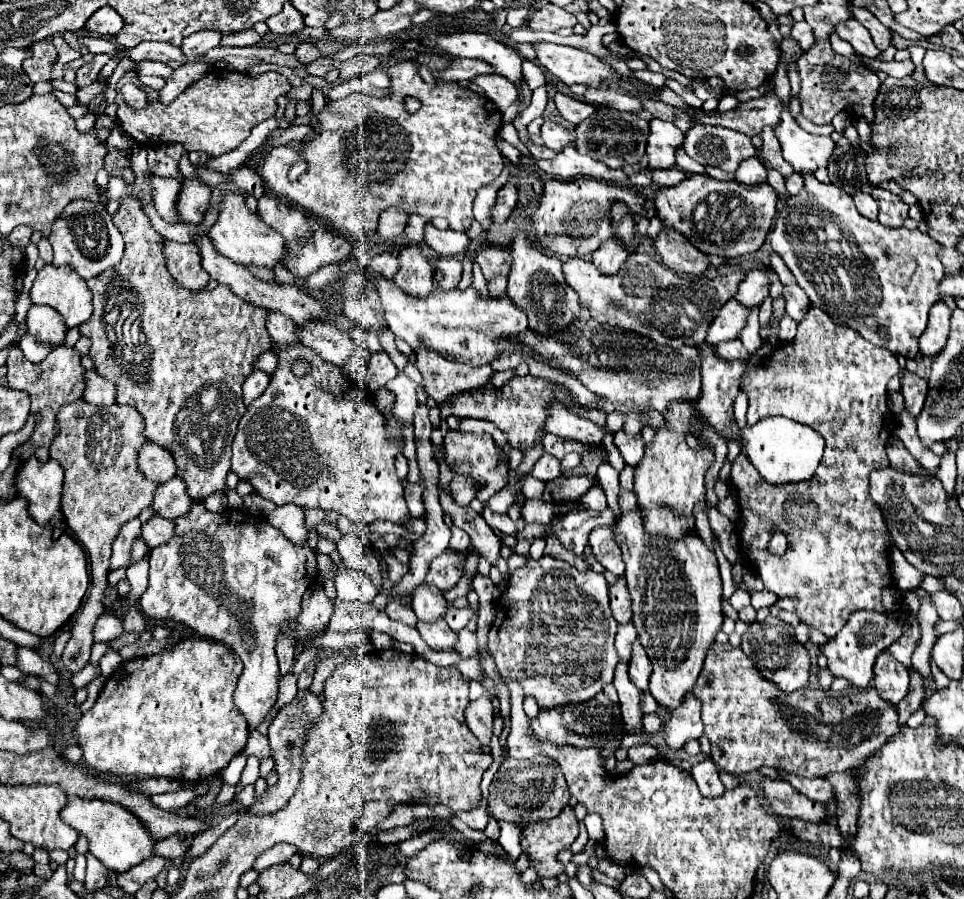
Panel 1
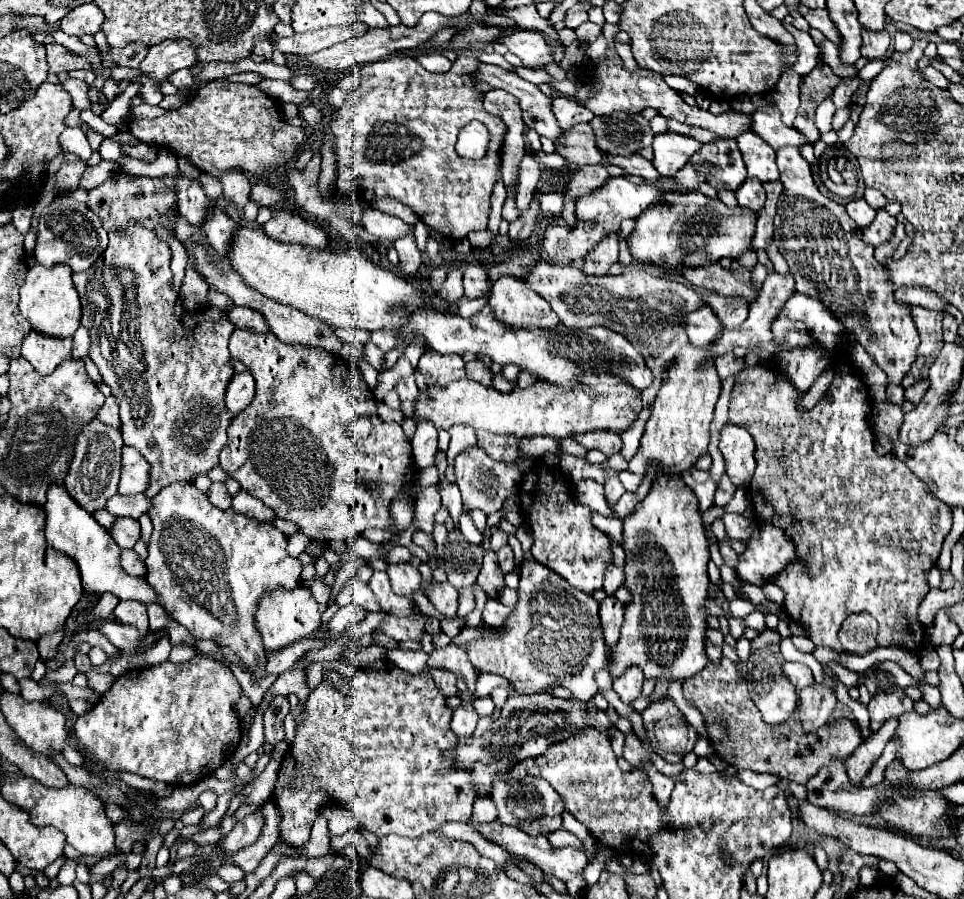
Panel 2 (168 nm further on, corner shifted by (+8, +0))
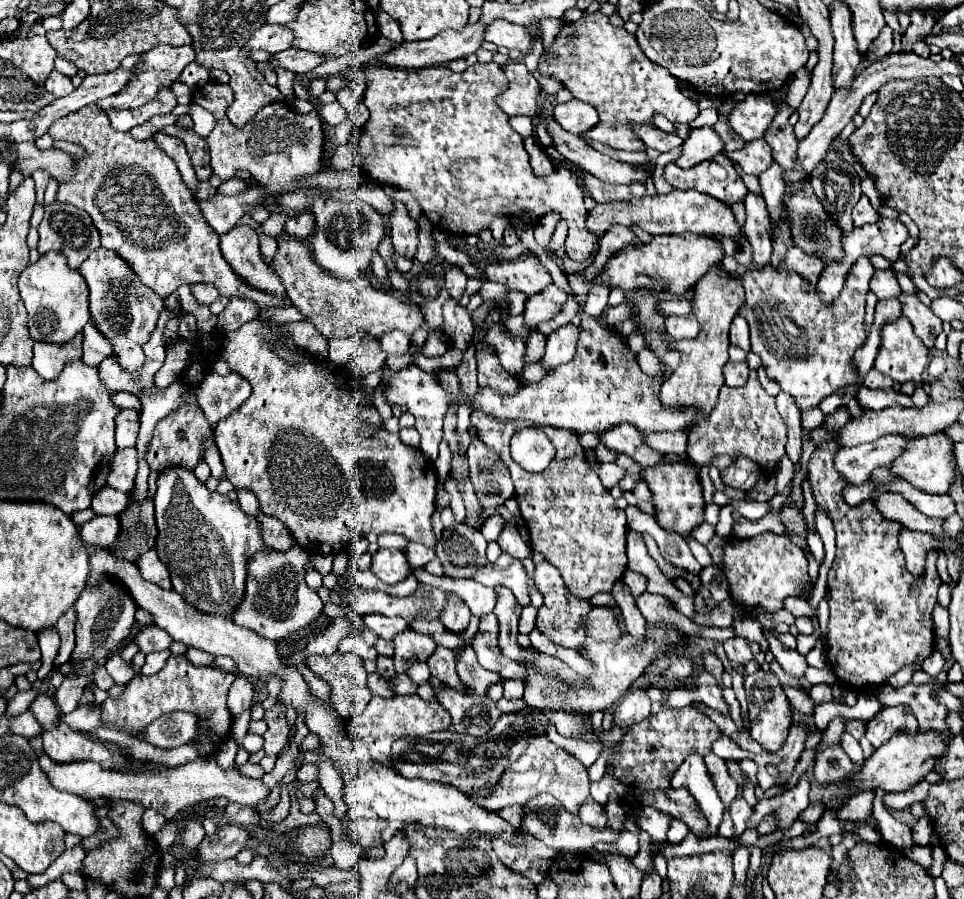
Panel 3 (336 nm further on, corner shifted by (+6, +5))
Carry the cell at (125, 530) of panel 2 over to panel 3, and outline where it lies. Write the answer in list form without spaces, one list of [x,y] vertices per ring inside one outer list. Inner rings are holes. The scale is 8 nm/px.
[[[94,516],[80,528],[84,542],[88,540],[90,544],[102,544],[106,548],[112,546],[112,540],[116,540],[116,532],[120,532],[118,516]]]

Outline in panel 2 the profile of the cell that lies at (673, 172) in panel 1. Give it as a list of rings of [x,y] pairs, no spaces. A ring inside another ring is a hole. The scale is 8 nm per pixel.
[[[638,153],[630,157],[620,157],[620,155],[608,155],[608,163],[622,167],[628,175],[638,175],[644,177],[648,183],[658,183],[658,171],[652,167],[652,161],[640,157]]]

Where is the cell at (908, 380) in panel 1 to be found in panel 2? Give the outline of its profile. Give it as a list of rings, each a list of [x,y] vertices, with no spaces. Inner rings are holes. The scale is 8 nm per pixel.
[[[922,379],[922,381],[918,381],[914,387],[910,387],[910,389],[906,389],[906,399],[910,399],[910,401],[914,401],[916,405],[922,401],[922,397],[924,397],[924,393],[928,391],[928,387],[930,387],[930,383],[926,381],[926,379]]]

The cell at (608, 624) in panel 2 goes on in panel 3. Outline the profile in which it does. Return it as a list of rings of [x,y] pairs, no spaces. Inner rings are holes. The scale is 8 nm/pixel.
[[[596,606],[586,618],[588,624],[588,634],[596,640],[616,640],[622,636],[620,630],[620,620],[616,616],[616,610],[610,606]]]

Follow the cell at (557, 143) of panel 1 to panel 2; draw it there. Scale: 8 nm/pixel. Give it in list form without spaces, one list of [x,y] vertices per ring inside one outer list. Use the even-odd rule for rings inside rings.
[[[587,123],[576,124],[570,130],[564,131],[558,141],[556,153],[562,153],[562,157],[574,161],[574,165],[602,161],[602,151],[598,149],[594,131]]]

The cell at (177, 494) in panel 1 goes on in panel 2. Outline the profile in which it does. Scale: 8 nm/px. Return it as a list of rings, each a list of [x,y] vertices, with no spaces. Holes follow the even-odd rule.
[[[116,493],[108,503],[106,503],[106,511],[110,511],[114,517],[132,517],[138,519],[142,513],[148,513],[152,501],[148,497],[140,495],[120,495]]]

